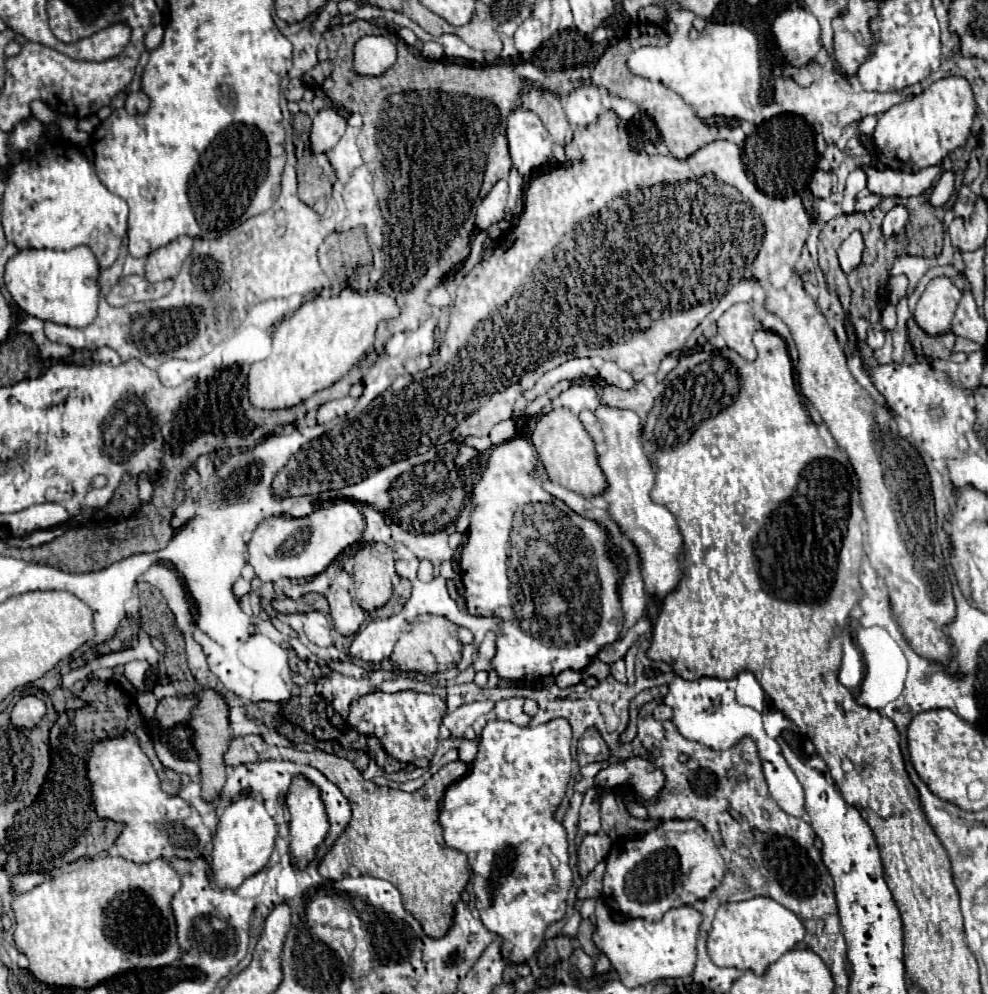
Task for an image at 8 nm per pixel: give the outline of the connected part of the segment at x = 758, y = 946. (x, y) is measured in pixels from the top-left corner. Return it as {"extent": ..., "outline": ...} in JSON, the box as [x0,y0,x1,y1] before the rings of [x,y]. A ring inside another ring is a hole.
{"extent":[707,896,805,974],"outline":[[[759,896],[719,906],[713,920],[713,930],[707,940],[707,952],[717,966],[735,966],[737,970],[765,974],[769,964],[779,960],[785,952],[793,950],[803,940],[803,936],[805,928],[793,912],[777,904],[773,898]]]}

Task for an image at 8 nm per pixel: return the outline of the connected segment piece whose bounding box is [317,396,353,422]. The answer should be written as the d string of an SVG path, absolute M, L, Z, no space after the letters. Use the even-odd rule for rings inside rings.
M349 396L343 398L343 400L333 400L333 402L329 402L329 404L323 404L323 406L319 408L317 416L325 416L325 422L327 422L327 420L339 416L339 414L347 414L347 412L351 410L351 404L353 404L353 400L351 400Z

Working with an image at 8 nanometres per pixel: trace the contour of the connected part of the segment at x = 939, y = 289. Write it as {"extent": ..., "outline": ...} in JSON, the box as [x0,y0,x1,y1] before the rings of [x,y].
{"extent":[915,278,961,334],"outline":[[[935,278],[917,302],[915,322],[927,334],[943,334],[951,328],[953,314],[961,300],[961,290],[953,286],[949,278]]]}

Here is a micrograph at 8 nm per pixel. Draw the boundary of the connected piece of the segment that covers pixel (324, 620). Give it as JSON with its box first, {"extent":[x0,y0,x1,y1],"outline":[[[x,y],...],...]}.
{"extent":[305,612,333,646],"outline":[[[307,612],[305,620],[305,634],[307,638],[317,644],[317,646],[333,646],[333,636],[331,636],[331,620],[321,614],[321,612]]]}

